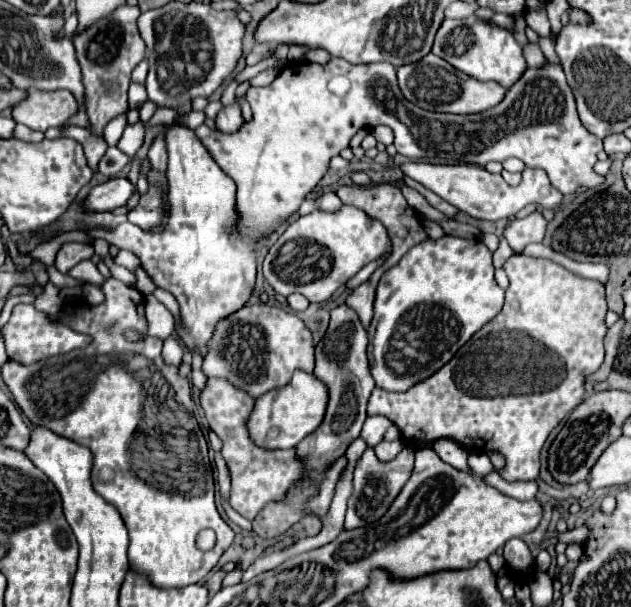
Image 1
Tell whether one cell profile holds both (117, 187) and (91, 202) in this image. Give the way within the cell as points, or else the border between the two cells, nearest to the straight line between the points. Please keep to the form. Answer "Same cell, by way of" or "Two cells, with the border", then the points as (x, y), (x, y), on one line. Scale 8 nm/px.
Same cell, by way of (97, 202)

